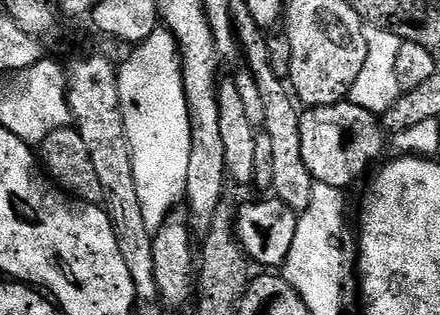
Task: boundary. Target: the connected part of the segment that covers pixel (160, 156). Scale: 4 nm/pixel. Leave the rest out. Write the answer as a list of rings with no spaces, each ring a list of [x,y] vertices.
[[[164,26],[157,27],[148,38],[135,45],[128,58],[120,64],[117,94],[120,98],[121,117],[124,120],[126,141],[132,154],[133,177],[136,179],[137,198],[148,230],[158,231],[166,217],[185,197],[188,163],[191,158],[191,122],[187,96],[183,84],[182,57],[174,35]]]

